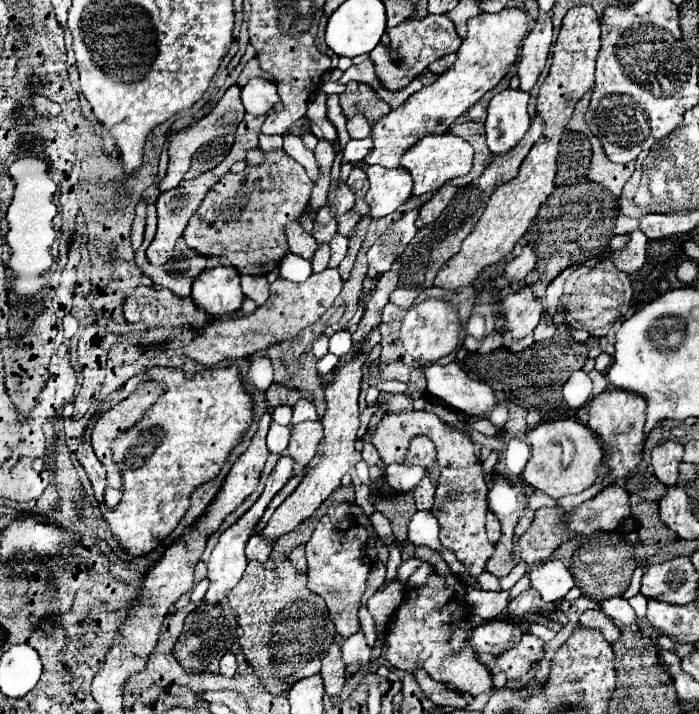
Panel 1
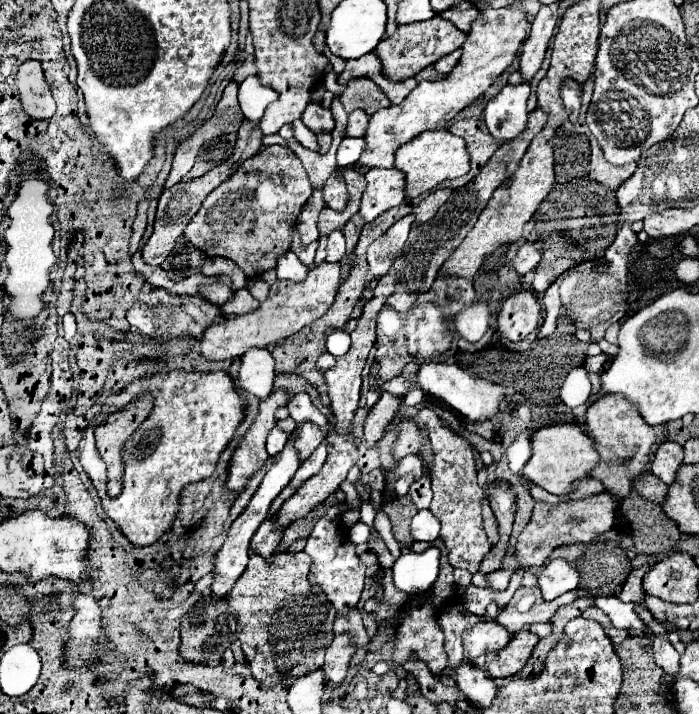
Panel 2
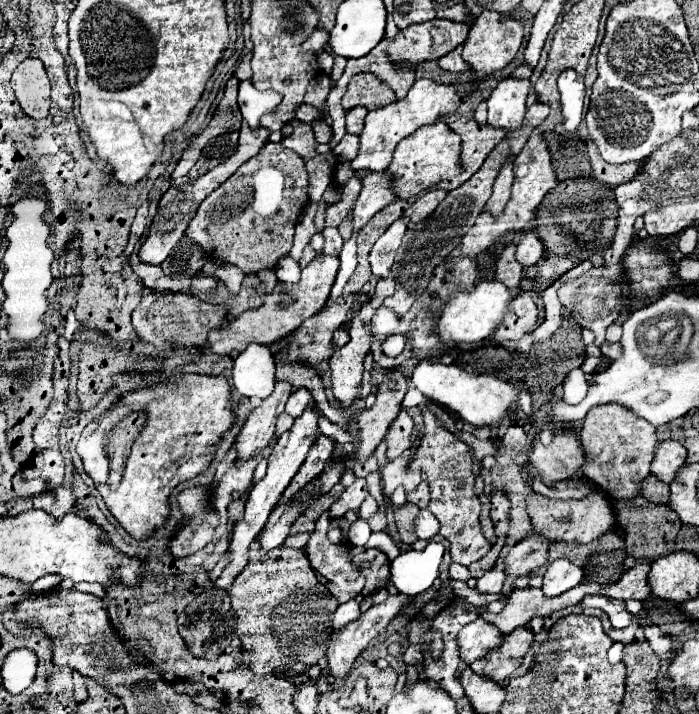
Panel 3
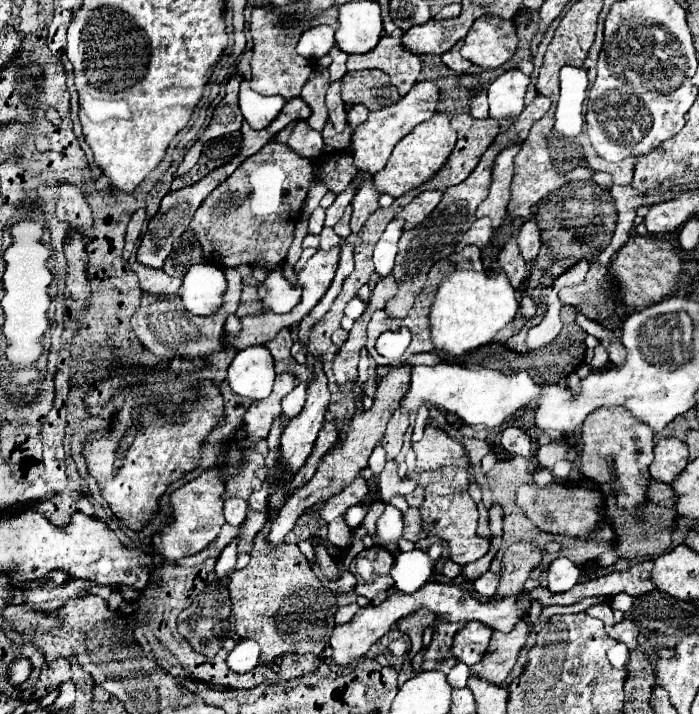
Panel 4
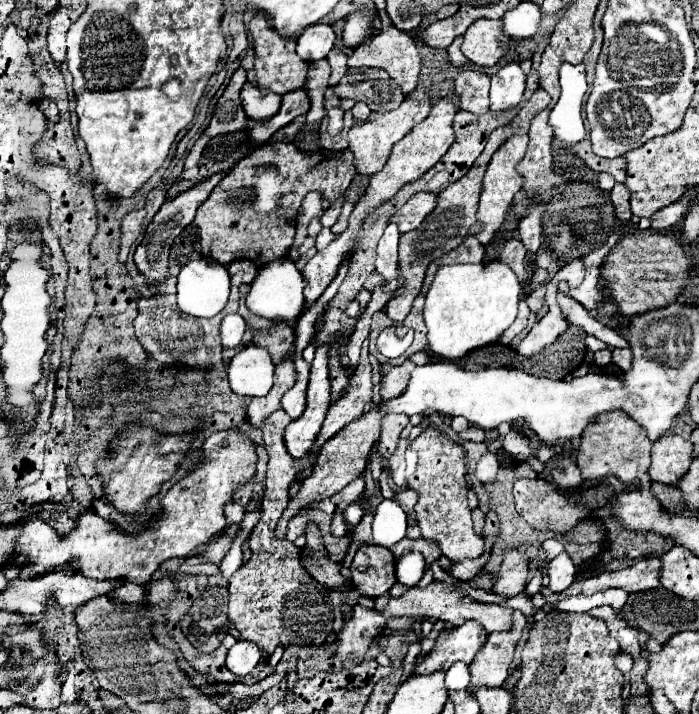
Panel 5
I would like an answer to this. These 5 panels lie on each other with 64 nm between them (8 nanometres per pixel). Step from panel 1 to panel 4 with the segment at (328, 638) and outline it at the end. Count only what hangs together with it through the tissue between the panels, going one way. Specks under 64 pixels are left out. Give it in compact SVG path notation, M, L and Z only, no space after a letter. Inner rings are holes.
M278 416L272 422L266 438L270 448L266 456L266 478L276 482L276 492L268 498L268 522L254 538L250 564L242 570L232 572L228 584L236 634L240 638L250 638L260 644L260 664L278 662L278 658L288 652L322 654L336 626L334 614L340 606L338 596L328 588L322 588L322 582L312 572L306 556L296 544L268 544L268 528L272 526L276 512L286 504L288 488L292 482L292 476L284 476L286 468L280 462L280 436L286 422L288 418Z

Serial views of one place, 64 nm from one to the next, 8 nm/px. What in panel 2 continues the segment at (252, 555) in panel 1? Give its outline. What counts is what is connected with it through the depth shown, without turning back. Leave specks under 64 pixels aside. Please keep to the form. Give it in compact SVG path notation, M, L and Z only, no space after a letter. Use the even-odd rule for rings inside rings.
M274 514L274 516L266 518L264 524L258 528L258 532L256 532L254 538L252 538L252 546L250 546L250 548L252 548L256 554L270 556L270 554L278 548L282 534L284 534L284 528L278 528L278 524L276 524L276 514Z

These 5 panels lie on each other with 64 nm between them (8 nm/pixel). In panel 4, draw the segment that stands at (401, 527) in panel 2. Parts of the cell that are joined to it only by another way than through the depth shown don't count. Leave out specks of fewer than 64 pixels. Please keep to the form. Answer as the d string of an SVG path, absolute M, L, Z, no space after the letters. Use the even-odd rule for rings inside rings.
M408 508L404 512L404 534L402 536L410 542L416 542L420 538L420 532L422 532L420 512L418 512L418 508Z

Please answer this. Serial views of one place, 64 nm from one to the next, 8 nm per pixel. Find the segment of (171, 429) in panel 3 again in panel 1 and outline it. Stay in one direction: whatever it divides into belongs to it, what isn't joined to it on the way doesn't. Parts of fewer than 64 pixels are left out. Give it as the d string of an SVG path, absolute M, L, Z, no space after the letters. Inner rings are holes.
M236 366L202 370L192 378L186 378L180 368L162 368L162 372L162 376L156 376L156 382L164 384L164 394L160 394L160 398L142 420L142 466L134 468L134 472L128 472L134 476L134 482L126 478L124 496L118 508L100 508L102 516L110 524L112 534L116 538L120 538L120 534L126 536L122 548L132 556L148 554L178 526L190 506L190 492L196 486L218 476L226 456L240 442L244 430L252 420L252 398L244 390Z

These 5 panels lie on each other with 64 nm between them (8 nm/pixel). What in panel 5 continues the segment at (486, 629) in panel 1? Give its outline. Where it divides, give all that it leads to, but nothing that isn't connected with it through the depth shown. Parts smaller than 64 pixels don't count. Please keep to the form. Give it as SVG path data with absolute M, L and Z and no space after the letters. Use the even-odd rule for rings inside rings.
M464 622L456 628L444 628L438 634L432 652L416 660L412 676L424 676L428 672L446 672L458 660L470 664L476 652L484 646L486 636L488 632L480 622Z

